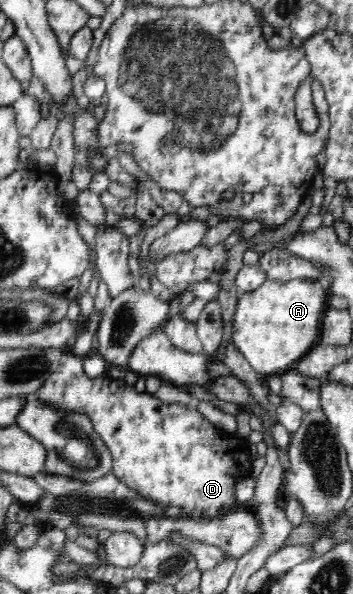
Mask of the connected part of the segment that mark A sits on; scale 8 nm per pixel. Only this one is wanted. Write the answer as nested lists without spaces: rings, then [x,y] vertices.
[[[266,279],[256,290],[244,293],[238,298],[231,337],[256,372],[261,375],[286,372],[304,357],[306,352],[319,345],[320,320],[329,306],[327,303],[330,295],[330,290],[320,280],[292,279],[284,282]]]

